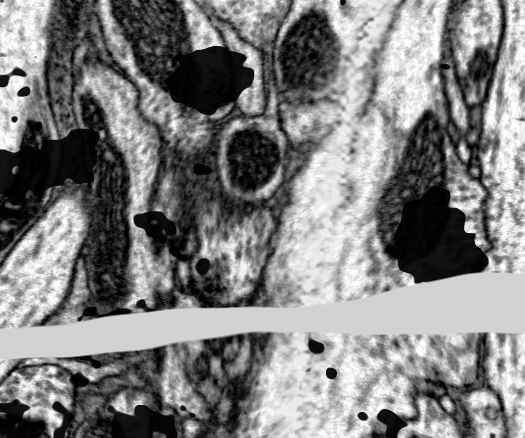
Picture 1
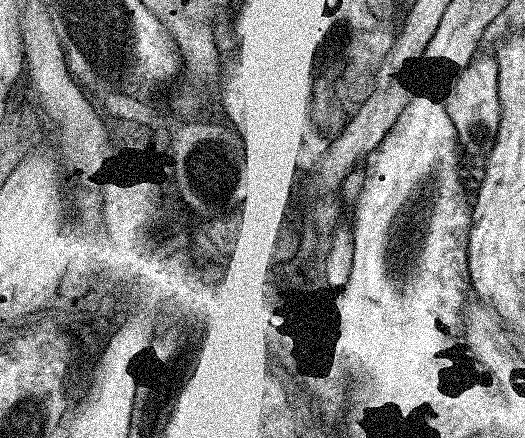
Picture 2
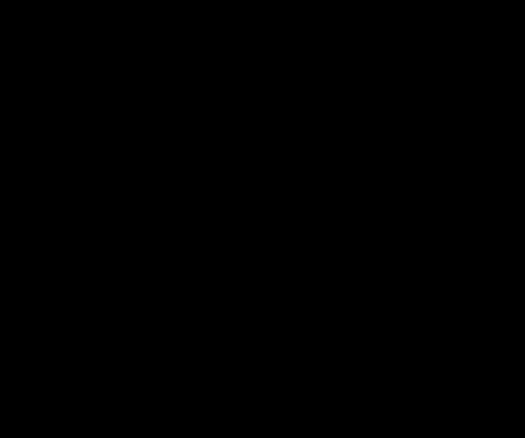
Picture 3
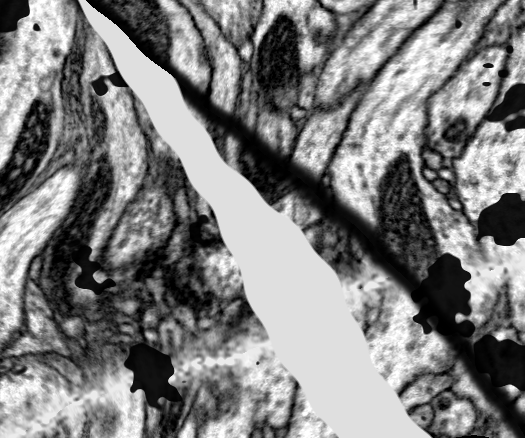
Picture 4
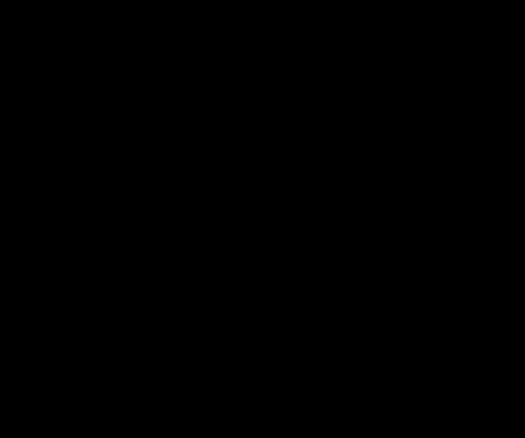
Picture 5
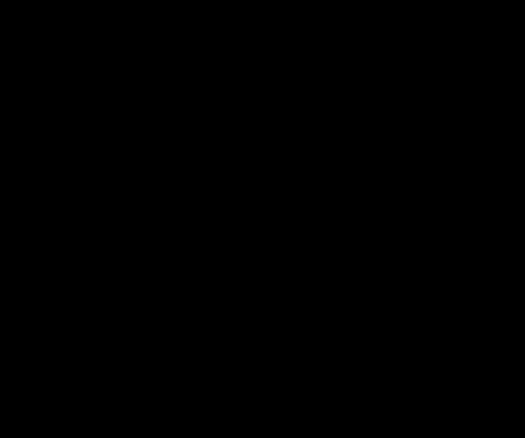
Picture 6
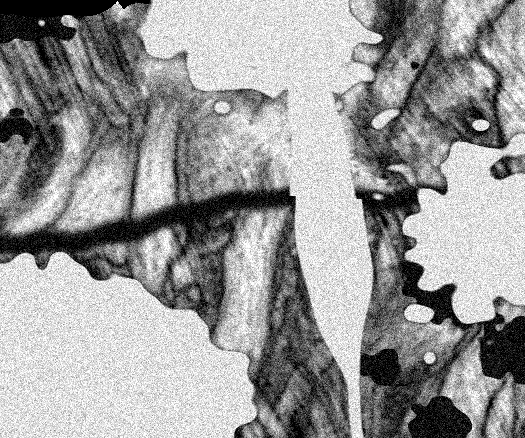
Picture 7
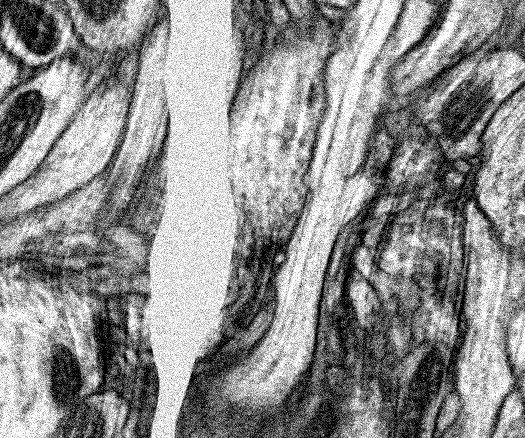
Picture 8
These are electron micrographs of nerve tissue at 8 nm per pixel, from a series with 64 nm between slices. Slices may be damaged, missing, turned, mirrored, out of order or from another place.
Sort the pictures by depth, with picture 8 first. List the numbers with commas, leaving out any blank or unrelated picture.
8, 7, 2, 4, 1

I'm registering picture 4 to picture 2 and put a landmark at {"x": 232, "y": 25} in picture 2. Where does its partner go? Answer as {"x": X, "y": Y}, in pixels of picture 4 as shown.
{"x": 252, "y": 28}

